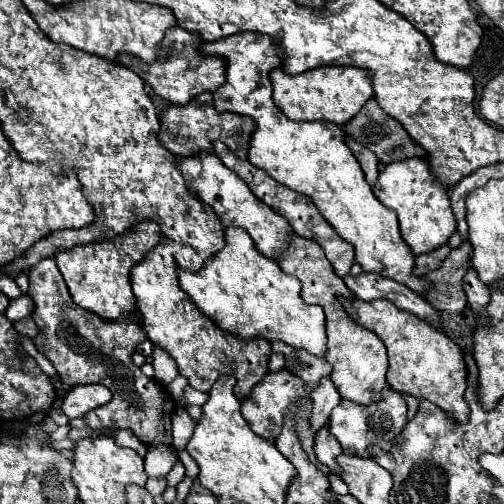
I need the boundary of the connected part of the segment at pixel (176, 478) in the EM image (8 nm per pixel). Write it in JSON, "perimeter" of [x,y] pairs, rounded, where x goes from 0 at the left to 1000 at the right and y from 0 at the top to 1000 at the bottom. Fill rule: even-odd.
{"perimeter":[[[351,915],[339,937],[331,942],[329,952],[333,964],[349,966],[367,942],[367,929],[357,915]]]}

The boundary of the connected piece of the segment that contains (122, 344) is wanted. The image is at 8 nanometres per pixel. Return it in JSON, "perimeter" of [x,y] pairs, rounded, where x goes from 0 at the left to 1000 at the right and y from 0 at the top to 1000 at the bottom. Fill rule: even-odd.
{"perimeter":[[[85,512],[58,536],[58,587],[69,599],[65,635],[85,667],[69,671],[69,687],[113,730],[121,758],[133,766],[153,762],[204,762],[224,778],[224,794],[204,810],[192,810],[169,825],[185,849],[232,845],[264,853],[276,873],[296,885],[339,885],[339,825],[347,798],[335,794],[331,774],[300,750],[292,750],[276,726],[264,722],[268,690],[292,675],[276,623],[264,631],[208,635],[177,615],[165,615],[141,595],[137,571],[105,512]]]}

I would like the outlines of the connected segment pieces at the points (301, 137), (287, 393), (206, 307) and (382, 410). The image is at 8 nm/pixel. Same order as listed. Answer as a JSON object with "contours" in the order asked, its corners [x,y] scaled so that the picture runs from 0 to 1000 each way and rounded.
{"contours":[[[[496,62],[407,83],[399,99],[407,107],[435,107],[450,119],[450,163],[423,183],[427,218],[466,222],[506,238],[502,310],[490,310],[490,317],[502,329],[522,333],[554,365],[621,389],[625,409],[669,464],[700,484],[704,520],[712,520],[724,540],[748,540],[823,579],[843,579],[851,563],[843,552],[815,540],[823,528],[819,500],[792,464],[788,425],[764,413],[736,381],[712,321],[685,286],[681,258],[661,242],[581,242],[546,210],[534,147],[542,135],[560,129],[565,113],[554,91],[538,83],[534,71]]],[[[554,734],[554,738],[530,738],[514,762],[502,766],[498,786],[490,786],[478,802],[478,821],[486,833],[494,833],[494,845],[502,849],[506,861],[546,873],[550,861],[558,857],[562,845],[562,821],[569,810],[601,782],[601,762],[589,746],[581,746],[573,734]]],[[[462,448],[446,452],[446,492],[415,512],[391,540],[355,532],[351,548],[387,607],[442,655],[466,659],[478,671],[522,667],[530,675],[562,675],[625,706],[645,702],[649,667],[641,611],[605,603],[597,595],[597,560],[558,540],[546,516],[518,508],[486,456]]],[[[768,770],[768,774],[760,774],[760,790],[752,798],[732,802],[732,806],[704,802],[696,794],[673,798],[661,810],[657,825],[653,825],[653,857],[673,873],[681,897],[732,909],[736,905],[732,889],[736,889],[740,877],[780,881],[780,873],[788,873],[788,865],[800,857],[808,837],[812,833],[808,833],[808,802],[804,802],[804,794],[784,774]]]]}

